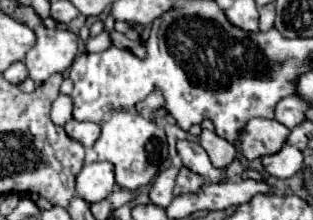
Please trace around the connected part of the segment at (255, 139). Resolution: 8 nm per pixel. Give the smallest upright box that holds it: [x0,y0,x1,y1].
[239,118,291,160]

